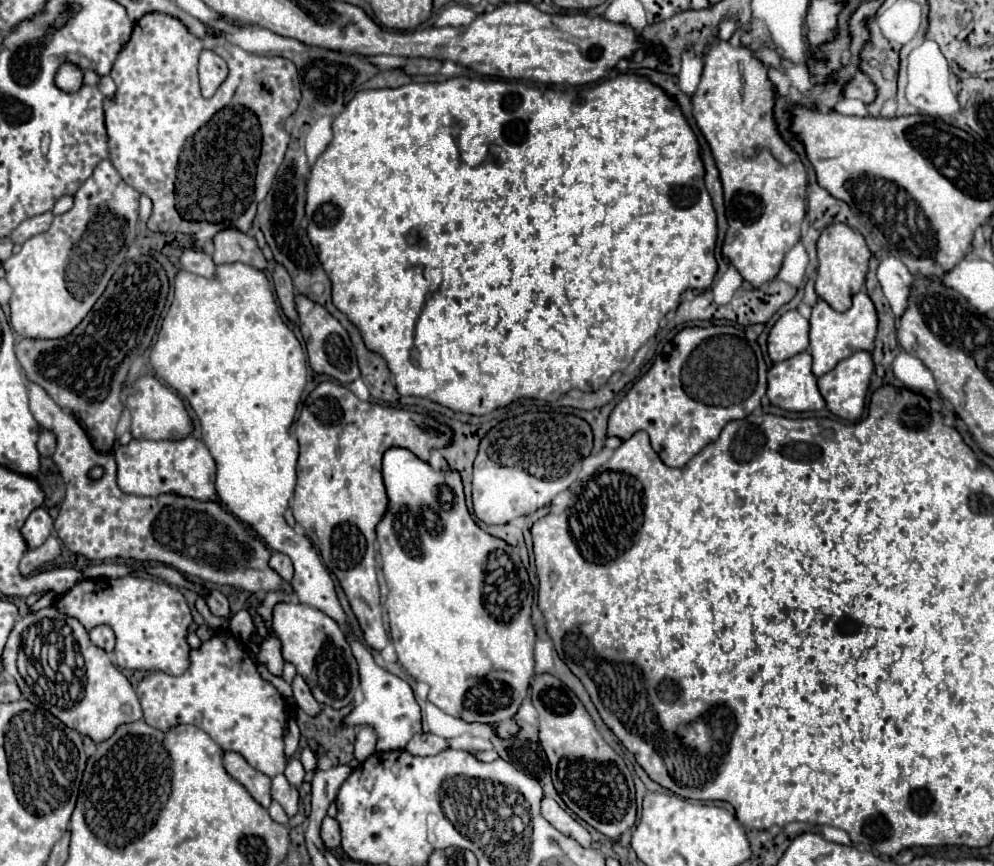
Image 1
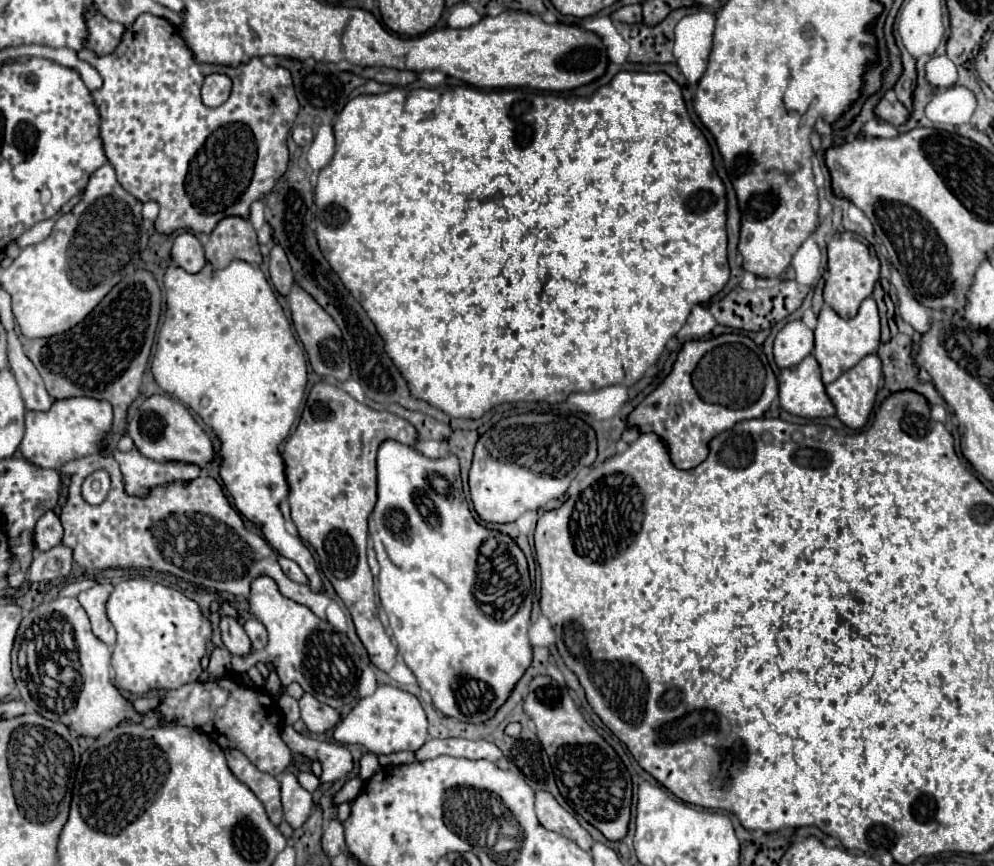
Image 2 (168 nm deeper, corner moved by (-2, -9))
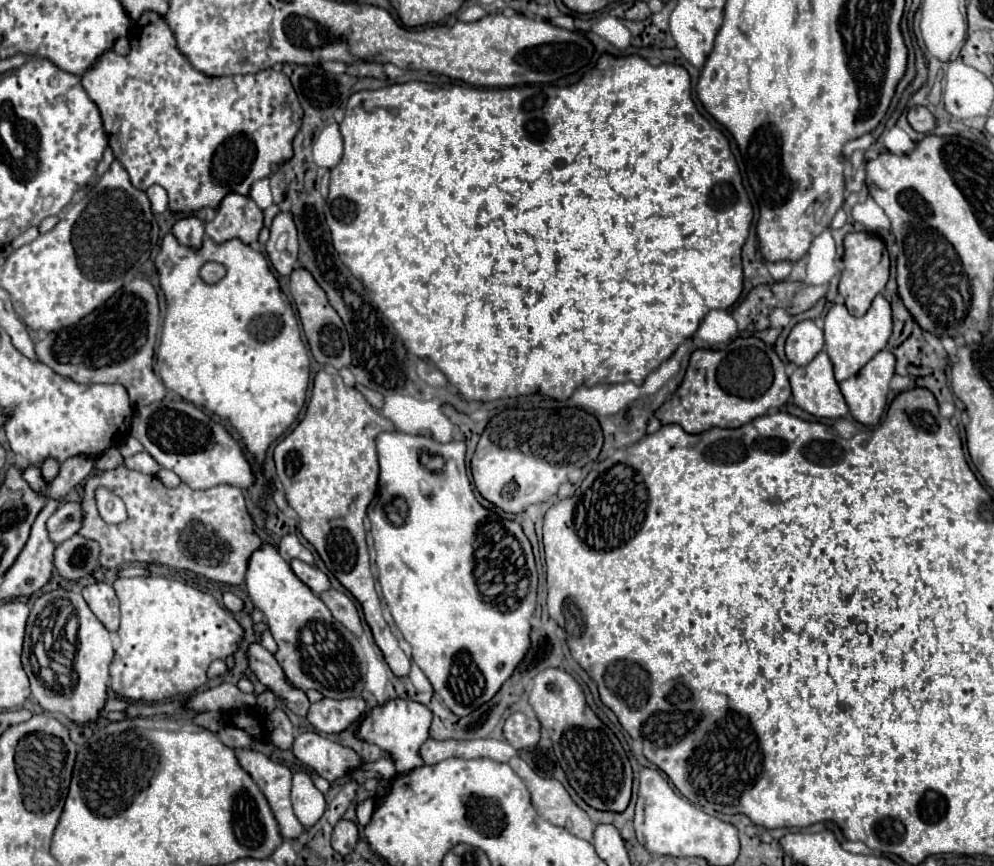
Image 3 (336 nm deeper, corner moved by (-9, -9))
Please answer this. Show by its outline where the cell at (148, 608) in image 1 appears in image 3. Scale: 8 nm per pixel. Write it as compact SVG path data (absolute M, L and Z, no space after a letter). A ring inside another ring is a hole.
M165 577L115 579L119 609L119 649L111 663L111 689L129 701L161 701L199 689L215 659L233 655L241 627L209 593Z

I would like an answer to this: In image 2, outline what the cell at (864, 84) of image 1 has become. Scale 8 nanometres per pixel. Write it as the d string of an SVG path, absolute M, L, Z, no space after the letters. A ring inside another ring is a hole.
M882 99L878 103L878 107L876 107L876 115L878 115L878 119L888 121L892 125L904 125L908 121L908 117L910 117L910 111L900 101L890 103L890 101Z

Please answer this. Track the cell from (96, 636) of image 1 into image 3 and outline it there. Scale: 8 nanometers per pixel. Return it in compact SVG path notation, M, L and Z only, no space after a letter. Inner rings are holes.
M93 583L83 589L83 599L95 613L95 617L109 631L119 631L119 601L117 593L107 583Z

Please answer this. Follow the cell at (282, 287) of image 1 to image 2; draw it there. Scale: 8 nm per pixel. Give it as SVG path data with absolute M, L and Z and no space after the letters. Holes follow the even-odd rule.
M274 245L270 249L270 281L282 295L288 295L288 291L294 283L288 257L280 245Z

